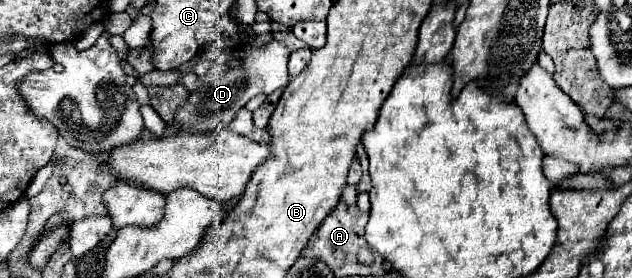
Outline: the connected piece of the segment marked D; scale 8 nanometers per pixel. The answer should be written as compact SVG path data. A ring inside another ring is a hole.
M275 39L247 55L241 63L241 67L235 69L223 69L221 65L215 65L205 77L201 77L201 87L191 93L189 101L179 109L175 115L175 129L185 129L189 133L207 133L215 129L225 129L233 115L255 95L259 93L273 93L275 89L283 89L289 83L287 75L287 59L289 59L289 49L277 43Z

